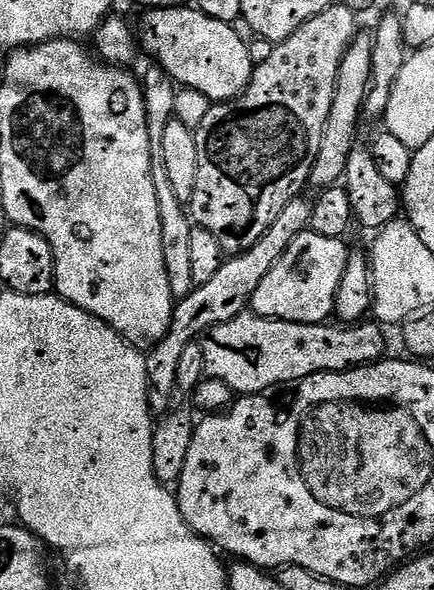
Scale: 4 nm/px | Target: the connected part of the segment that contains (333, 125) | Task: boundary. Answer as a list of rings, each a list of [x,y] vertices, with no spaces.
[[[355,36],[340,63],[332,111],[328,115],[328,123],[324,123],[324,135],[320,135],[320,151],[310,172],[308,185],[314,191],[335,188],[345,178],[348,155],[356,148],[357,141],[354,140],[358,137],[358,120],[364,117],[362,104],[366,101],[366,88],[372,71],[372,40],[369,36],[362,36]]]

